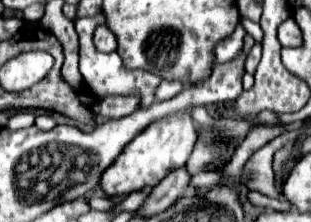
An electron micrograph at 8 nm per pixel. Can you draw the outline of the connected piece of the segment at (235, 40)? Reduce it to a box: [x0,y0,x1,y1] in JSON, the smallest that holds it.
[216,26,246,64]

